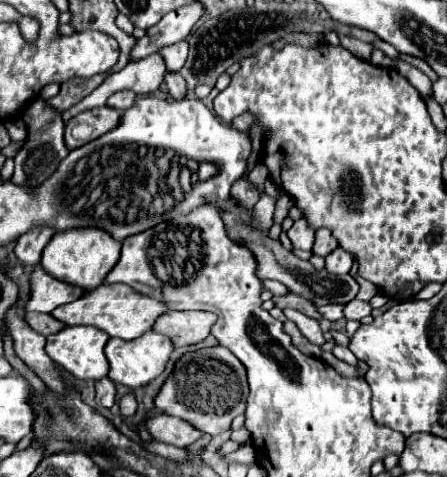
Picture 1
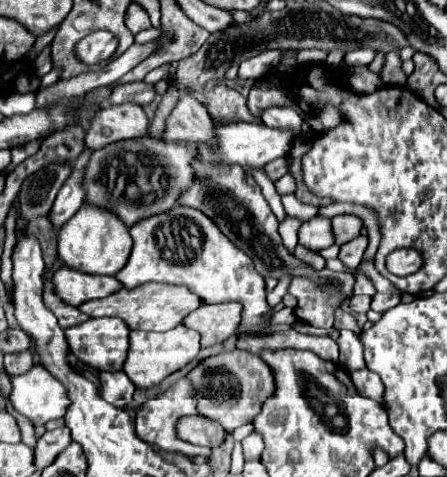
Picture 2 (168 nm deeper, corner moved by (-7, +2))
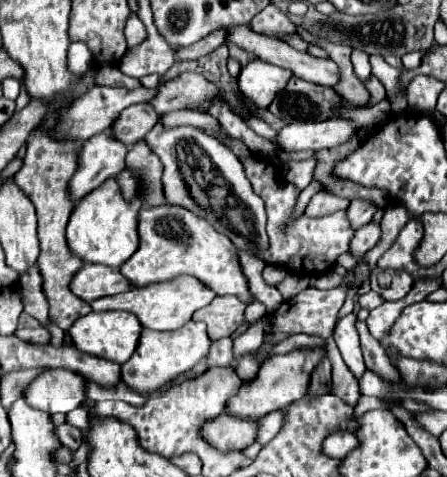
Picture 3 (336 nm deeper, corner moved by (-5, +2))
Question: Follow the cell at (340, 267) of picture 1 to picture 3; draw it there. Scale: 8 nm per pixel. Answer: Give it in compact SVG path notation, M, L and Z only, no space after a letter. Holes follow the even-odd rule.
M371 221L355 231L355 237L351 239L351 253L355 257L363 257L369 249L373 249L381 239L381 227L379 221Z

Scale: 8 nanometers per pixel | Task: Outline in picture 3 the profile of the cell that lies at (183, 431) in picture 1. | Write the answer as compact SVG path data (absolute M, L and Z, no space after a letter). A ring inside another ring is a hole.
M223 413L221 417L205 423L205 439L221 451L243 451L255 443L259 431L259 421L239 419Z

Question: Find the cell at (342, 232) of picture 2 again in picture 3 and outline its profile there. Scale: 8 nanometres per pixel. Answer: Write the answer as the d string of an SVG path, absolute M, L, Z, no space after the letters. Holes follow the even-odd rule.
M353 199L347 209L347 215L349 215L353 229L359 229L361 225L369 223L375 217L375 213L377 213L377 205L367 199Z

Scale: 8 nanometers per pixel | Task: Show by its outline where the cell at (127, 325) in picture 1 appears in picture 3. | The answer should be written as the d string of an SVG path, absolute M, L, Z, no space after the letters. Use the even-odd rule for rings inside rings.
M179 275L175 279L169 279L165 283L153 283L147 287L133 287L127 293L111 295L111 297L101 297L91 303L93 311L109 311L109 309L119 309L119 311L131 311L139 317L143 327L155 329L155 331L171 331L183 327L197 309L209 305L213 301L213 291L207 289L199 279L191 275Z

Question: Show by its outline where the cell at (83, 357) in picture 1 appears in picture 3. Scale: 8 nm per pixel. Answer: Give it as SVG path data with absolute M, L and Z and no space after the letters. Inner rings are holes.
M91 311L73 323L73 327L69 329L69 337L81 351L123 365L133 355L135 347L139 345L141 331L143 331L143 325L135 317L135 313L129 313L129 311Z

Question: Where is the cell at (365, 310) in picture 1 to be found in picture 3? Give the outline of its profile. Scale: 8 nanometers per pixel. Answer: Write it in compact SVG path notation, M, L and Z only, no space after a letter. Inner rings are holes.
M375 267L371 271L369 281L371 281L371 289L381 293L385 301L403 299L413 287L413 277L409 273L395 269L381 269L381 267Z

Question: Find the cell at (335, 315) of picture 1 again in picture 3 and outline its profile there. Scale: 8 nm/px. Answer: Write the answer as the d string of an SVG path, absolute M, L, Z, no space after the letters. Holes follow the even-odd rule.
M369 291L369 293L365 293L365 295L359 295L359 305L363 307L363 309L375 309L375 307L379 307L381 303L383 303L385 299L377 293L377 291Z

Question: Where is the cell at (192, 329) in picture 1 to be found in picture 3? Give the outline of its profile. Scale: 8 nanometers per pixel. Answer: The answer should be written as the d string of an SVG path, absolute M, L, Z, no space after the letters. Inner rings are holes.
M233 295L215 297L207 307L201 307L195 311L193 319L203 321L207 325L207 333L211 341L217 341L221 337L229 337L237 327L245 323L245 303Z

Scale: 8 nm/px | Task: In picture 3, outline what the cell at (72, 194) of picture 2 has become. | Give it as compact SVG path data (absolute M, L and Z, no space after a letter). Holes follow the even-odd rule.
M107 129L87 139L79 151L79 167L71 181L71 197L79 201L109 177L115 177L125 169L127 145L113 137Z

